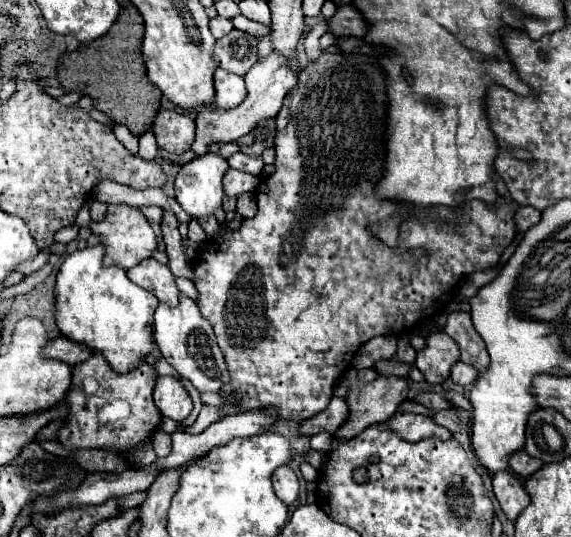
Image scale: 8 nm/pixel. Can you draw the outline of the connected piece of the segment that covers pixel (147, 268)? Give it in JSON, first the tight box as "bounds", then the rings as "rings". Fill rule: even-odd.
{"bounds":[127,258,179,306],"rings":[[[147,258],[145,262],[139,262],[131,270],[127,270],[127,276],[137,286],[153,292],[159,302],[163,302],[167,306],[177,306],[179,288],[175,284],[175,276],[167,264],[161,264],[155,258]]]}

